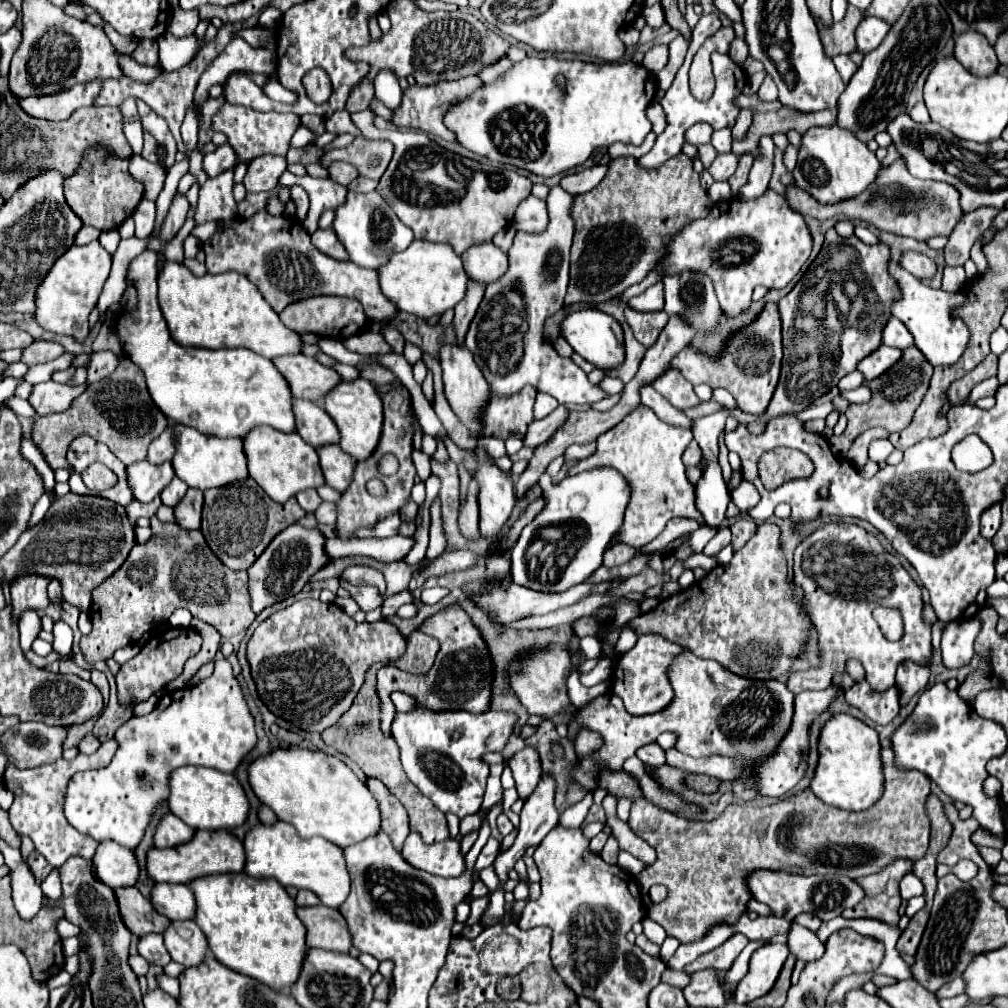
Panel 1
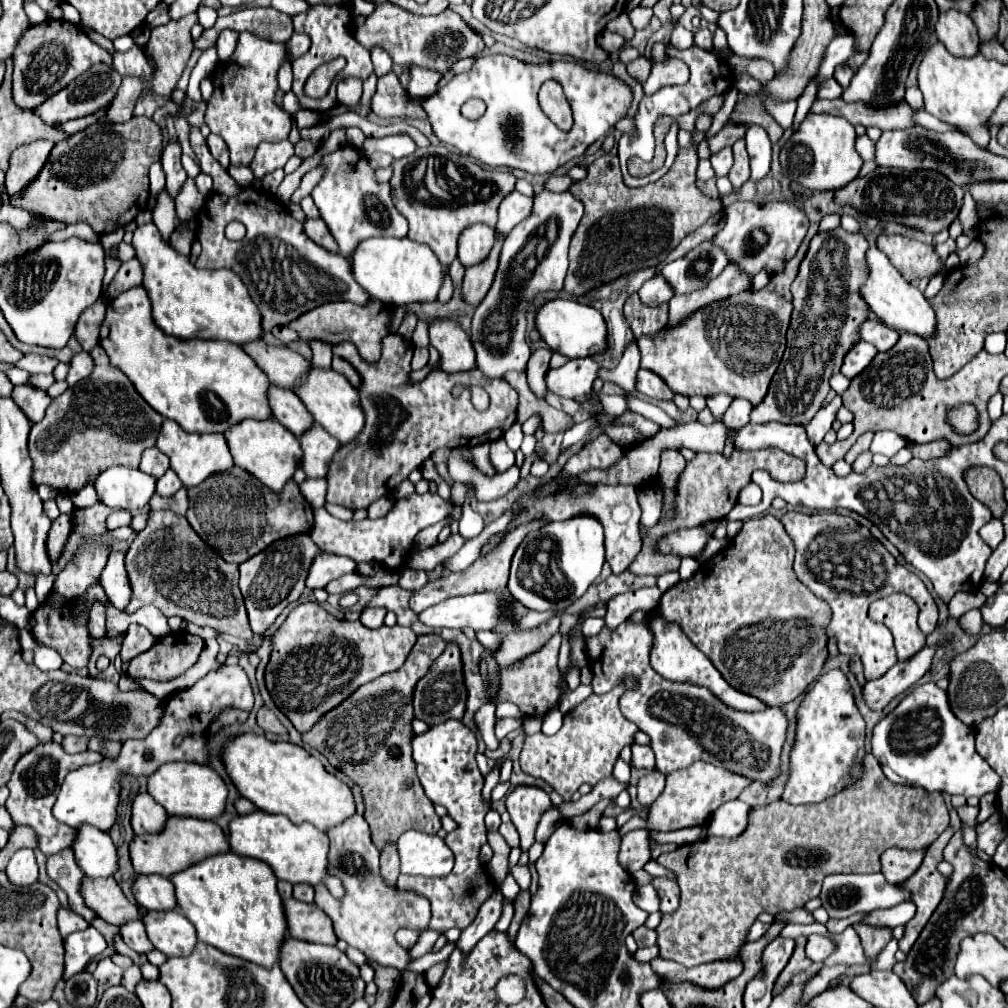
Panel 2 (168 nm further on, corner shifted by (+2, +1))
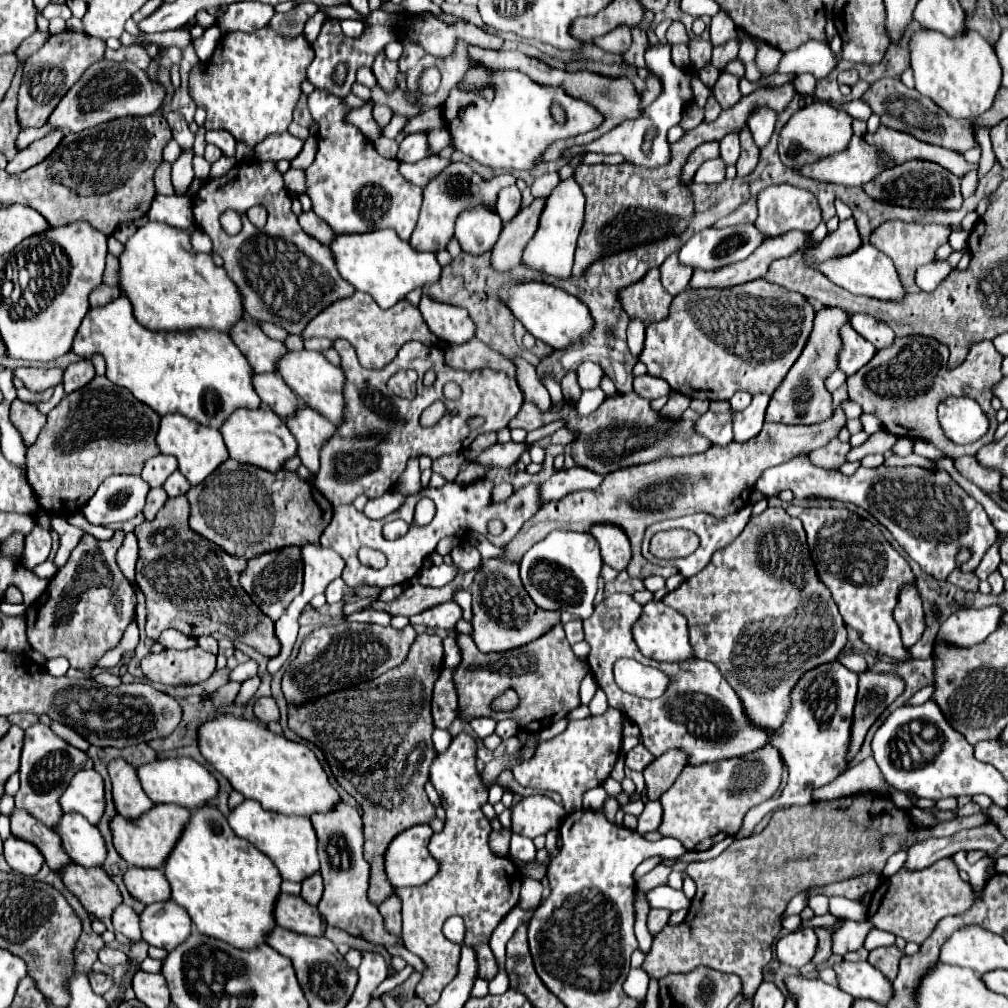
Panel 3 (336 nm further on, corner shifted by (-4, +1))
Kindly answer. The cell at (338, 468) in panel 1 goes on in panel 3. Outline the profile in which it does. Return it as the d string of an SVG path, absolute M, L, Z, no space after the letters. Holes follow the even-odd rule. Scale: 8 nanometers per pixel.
M300 403L298 411L286 419L290 433L298 441L298 457L312 473L320 467L320 447L334 433L334 423L318 415L318 411Z

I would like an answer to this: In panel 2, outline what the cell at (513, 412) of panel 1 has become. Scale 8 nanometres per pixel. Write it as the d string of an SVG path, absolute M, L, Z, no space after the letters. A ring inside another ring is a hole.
M386 335L382 339L382 355L376 363L368 363L360 357L354 343L332 345L332 353L350 361L360 377L362 387L360 399L366 413L364 431L348 445L342 445L328 471L328 503L348 507L352 511L366 509L376 499L388 495L396 485L408 479L408 475L422 465L430 453L446 445L450 449L462 445L492 443L504 435L514 423L518 413L518 391L504 379L488 379L478 367L462 373L444 373L434 369L420 383L408 379L412 361L412 343L404 341L400 335ZM470 385L480 385L490 395L490 407L486 411L476 411L470 401Z

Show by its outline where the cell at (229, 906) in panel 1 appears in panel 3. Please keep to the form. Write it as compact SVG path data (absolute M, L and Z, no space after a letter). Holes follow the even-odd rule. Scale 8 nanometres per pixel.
M212 805L198 807L198 811L192 811L190 821L186 823L182 831L184 833L178 837L174 851L170 851L164 863L164 875L172 889L170 897L188 911L196 929L204 935L222 939L238 949L250 949L254 945L264 943L266 935L276 925L274 903L276 903L276 897L280 893L280 883L282 883L280 873L274 867L274 863L266 855L262 855L252 843L234 835L226 817L220 813L220 809Z

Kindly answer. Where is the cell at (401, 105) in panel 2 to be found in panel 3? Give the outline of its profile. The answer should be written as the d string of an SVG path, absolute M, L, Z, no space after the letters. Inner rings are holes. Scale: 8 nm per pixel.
M384 51L376 55L374 59L374 65L372 65L372 71L378 79L378 83L382 85L384 91L392 91L396 87L396 75L398 75L398 63L396 61L390 61L386 59Z

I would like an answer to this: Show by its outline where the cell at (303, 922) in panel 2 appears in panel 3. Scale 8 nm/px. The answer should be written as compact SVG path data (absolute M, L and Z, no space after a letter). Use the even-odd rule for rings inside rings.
M288 893L278 895L274 921L276 921L276 925L280 925L288 931L294 931L294 933L324 935L320 911L296 895L288 895Z

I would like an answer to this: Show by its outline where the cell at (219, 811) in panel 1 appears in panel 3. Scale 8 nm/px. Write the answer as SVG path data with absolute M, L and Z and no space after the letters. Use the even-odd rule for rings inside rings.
M168 757L168 759L156 759L152 763L140 765L136 769L138 781L144 789L144 793L152 799L152 803L176 803L186 809L196 809L204 803L208 803L218 793L218 783L200 763L188 757Z

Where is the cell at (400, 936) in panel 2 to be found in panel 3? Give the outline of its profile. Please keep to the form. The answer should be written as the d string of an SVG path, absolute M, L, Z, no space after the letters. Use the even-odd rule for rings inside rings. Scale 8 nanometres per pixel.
M460 733L452 739L446 753L440 753L430 767L430 781L440 795L440 803L446 811L444 829L430 837L428 849L438 859L438 875L420 887L402 887L398 893L402 903L402 939L408 951L418 955L426 969L416 985L416 995L434 1005L440 999L442 989L458 973L460 945L448 941L442 935L442 925L450 915L460 915L466 925L466 945L474 949L478 959L478 977L490 981L498 973L496 957L490 949L490 935L498 923L518 905L522 875L508 857L496 857L488 847L488 835L492 833L490 821L482 813L482 805L488 801L488 789L476 771L476 741Z

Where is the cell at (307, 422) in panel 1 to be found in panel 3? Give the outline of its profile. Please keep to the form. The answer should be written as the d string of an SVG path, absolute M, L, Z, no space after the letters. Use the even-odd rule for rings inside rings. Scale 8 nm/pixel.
M254 373L252 387L258 393L262 405L272 409L282 419L292 415L294 409L298 407L296 395L292 393L292 389L284 383L284 379L278 373L274 373L274 375L258 375L258 373Z

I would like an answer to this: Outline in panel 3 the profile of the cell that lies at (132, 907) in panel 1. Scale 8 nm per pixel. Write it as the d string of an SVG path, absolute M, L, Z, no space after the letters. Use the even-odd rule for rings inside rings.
M68 863L58 875L66 889L72 891L72 895L92 917L108 919L112 911L122 903L118 887L102 867L86 869L76 863Z

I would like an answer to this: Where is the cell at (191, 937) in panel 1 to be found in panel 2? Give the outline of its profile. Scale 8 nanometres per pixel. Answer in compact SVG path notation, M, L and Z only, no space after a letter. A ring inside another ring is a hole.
M148 911L144 927L152 945L168 957L188 957L196 947L196 929L180 911Z

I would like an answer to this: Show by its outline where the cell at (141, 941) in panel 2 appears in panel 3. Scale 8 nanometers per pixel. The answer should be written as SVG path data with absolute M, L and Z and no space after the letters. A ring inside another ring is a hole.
M122 905L112 913L112 925L114 925L114 931L122 933L130 941L140 941L142 939L140 925L138 925L138 915L128 905Z

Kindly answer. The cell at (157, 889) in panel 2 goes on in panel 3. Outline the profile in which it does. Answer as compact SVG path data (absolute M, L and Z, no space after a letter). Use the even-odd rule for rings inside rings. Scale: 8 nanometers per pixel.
M128 867L128 871L124 873L124 885L128 893L144 905L170 899L170 885L162 869Z

